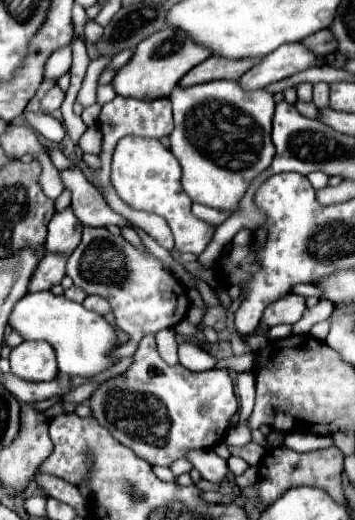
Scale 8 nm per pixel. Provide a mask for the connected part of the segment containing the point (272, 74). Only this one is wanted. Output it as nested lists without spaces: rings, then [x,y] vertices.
[[[285,43],[267,57],[263,57],[261,65],[255,65],[245,73],[245,77],[239,79],[239,83],[245,89],[261,89],[271,83],[277,83],[285,77],[291,77],[295,73],[301,73],[305,69],[315,67],[319,57],[305,49],[301,43]]]

